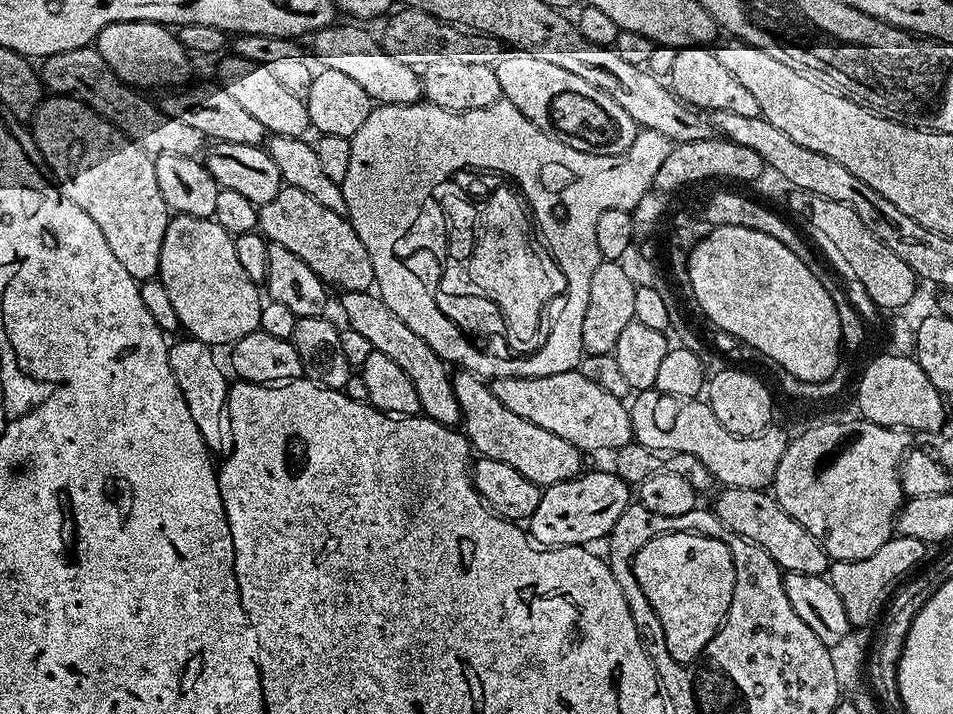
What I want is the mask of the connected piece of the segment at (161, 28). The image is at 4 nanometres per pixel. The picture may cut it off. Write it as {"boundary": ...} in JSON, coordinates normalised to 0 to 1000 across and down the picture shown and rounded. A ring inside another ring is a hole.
{"boundary":[[[120,31],[101,50],[99,66],[107,76],[111,92],[131,118],[151,125],[158,118],[189,120],[196,113],[193,111],[197,106],[198,74],[179,38],[162,31]]]}

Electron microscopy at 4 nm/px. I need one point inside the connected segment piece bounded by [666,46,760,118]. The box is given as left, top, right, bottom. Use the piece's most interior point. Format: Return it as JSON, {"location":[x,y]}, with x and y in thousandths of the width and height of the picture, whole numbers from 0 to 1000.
{"location":[731,111]}

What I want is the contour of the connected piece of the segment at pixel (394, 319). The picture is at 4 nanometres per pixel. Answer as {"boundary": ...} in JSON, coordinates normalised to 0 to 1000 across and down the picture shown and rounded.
{"boundary":[[[393,408],[385,409],[362,409],[356,416],[357,431],[361,436],[364,458],[376,462],[387,476],[391,493],[405,496],[405,501],[411,503],[418,514],[426,522],[426,529],[434,535],[434,546],[439,546],[439,563],[441,577],[452,585],[455,591],[464,591],[471,597],[478,597],[484,592],[483,574],[480,557],[474,539],[475,528],[472,525],[472,515],[467,506],[463,504],[460,494],[451,490],[409,429]]]}

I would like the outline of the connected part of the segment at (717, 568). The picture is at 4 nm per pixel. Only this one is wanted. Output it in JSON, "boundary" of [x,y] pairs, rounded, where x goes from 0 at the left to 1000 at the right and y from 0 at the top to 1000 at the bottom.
{"boundary":[[[700,745],[694,751],[682,754],[674,770],[663,784],[665,810],[669,810],[669,821],[674,821],[674,832],[682,838],[682,849],[686,860],[690,860],[690,871],[699,894],[699,910],[703,922],[712,930],[725,931],[739,917],[745,894],[760,875],[762,860],[766,854],[766,843],[770,838],[770,787],[766,782],[766,770],[747,751],[739,751],[732,745]]]}

